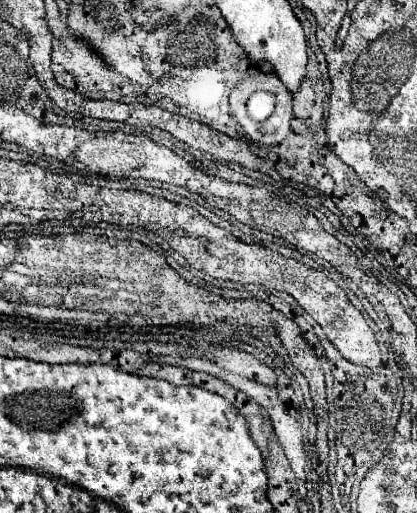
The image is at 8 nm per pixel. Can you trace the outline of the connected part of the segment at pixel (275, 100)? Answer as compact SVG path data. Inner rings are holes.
M259 71L258 74L246 78L244 82L236 84L236 88L232 88L228 112L236 118L236 124L244 130L244 134L248 136L250 142L262 142L266 146L272 146L272 144L282 142L286 138L286 134L290 132L292 94L286 92L286 88L282 88L282 82L276 78L274 73ZM251 98L254 98L254 106L256 104L256 114L248 114L246 108L247 101Z

